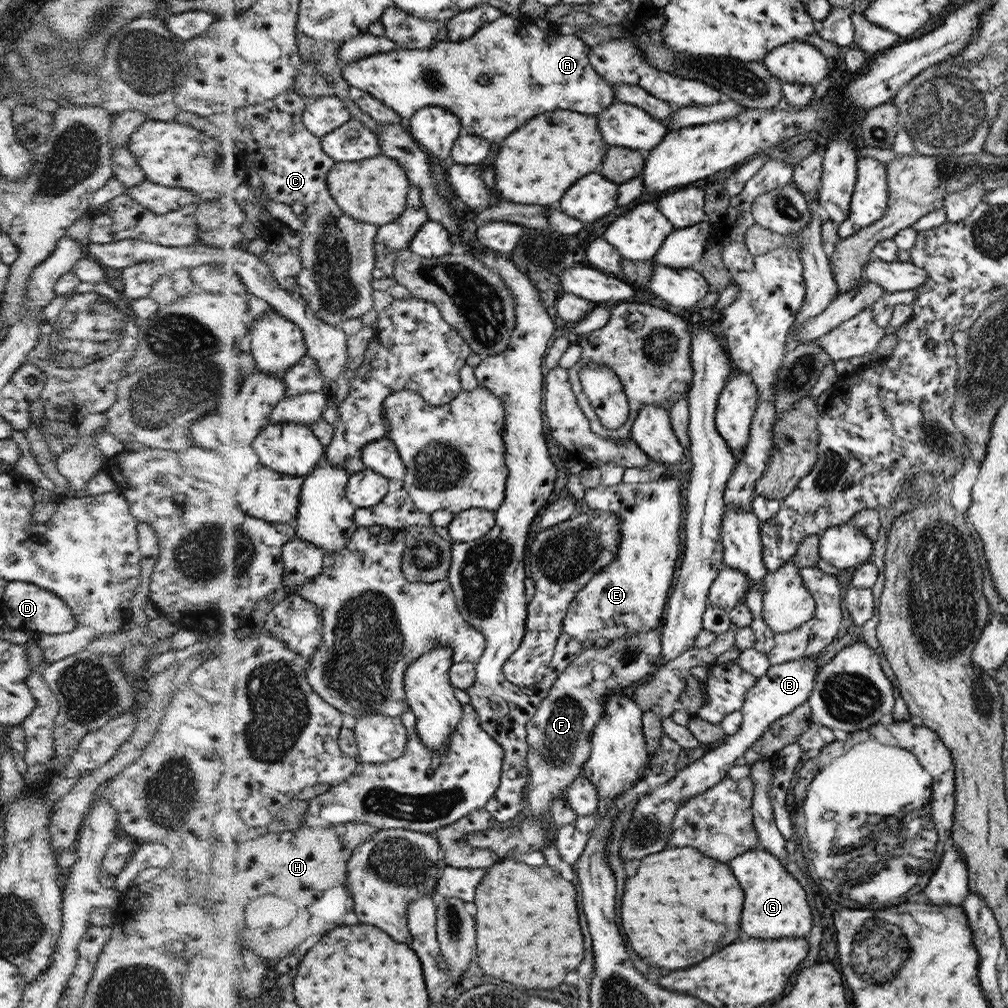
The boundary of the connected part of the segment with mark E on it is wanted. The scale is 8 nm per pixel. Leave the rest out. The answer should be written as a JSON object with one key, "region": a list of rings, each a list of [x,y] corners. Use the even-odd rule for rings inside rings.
{"region":[[[668,470],[662,477],[653,482],[620,483],[614,486],[598,484],[594,488],[585,488],[582,501],[583,510],[593,515],[608,513],[615,515],[620,522],[619,554],[591,582],[575,596],[574,602],[564,615],[564,632],[582,643],[590,644],[602,637],[609,641],[636,635],[638,631],[648,631],[660,626],[664,604],[668,600],[668,590],[672,586],[672,574],[676,572],[676,562],[680,558],[680,528],[682,528],[682,482],[680,474],[674,477]]]}

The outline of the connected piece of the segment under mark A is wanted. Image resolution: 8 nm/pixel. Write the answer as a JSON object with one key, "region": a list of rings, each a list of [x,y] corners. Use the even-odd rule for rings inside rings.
{"region":[[[505,13],[504,16],[500,17],[500,19],[494,20],[492,23],[482,26],[470,40],[454,42],[444,38],[439,43],[434,43],[425,49],[400,48],[392,50],[392,52],[382,52],[379,55],[364,57],[363,59],[346,63],[346,66],[343,67],[344,74],[351,86],[367,91],[374,95],[374,97],[382,100],[386,105],[402,114],[406,121],[416,116],[416,113],[424,107],[440,105],[450,109],[450,111],[456,113],[462,119],[463,128],[466,133],[480,136],[492,143],[500,143],[500,140],[504,140],[508,134],[512,134],[514,130],[524,126],[524,123],[536,115],[543,115],[544,113],[558,111],[559,109],[597,115],[616,100],[611,85],[608,84],[608,81],[603,76],[596,72],[596,68],[591,64],[590,48],[584,44],[584,41],[579,40],[578,37],[571,33],[568,36],[546,36],[534,24],[528,24],[519,13]]]}

